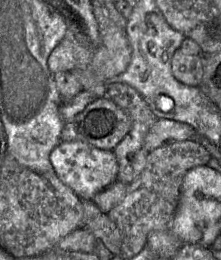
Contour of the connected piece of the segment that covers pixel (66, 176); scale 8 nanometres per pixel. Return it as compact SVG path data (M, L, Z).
M59 142L49 160L57 177L81 200L92 200L117 177L118 163L113 151L101 150L85 142Z

